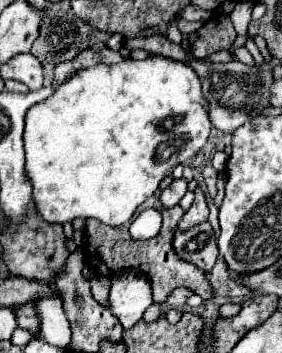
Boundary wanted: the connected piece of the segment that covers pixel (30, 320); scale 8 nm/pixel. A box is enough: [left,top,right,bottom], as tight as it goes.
[16,303,38,335]

